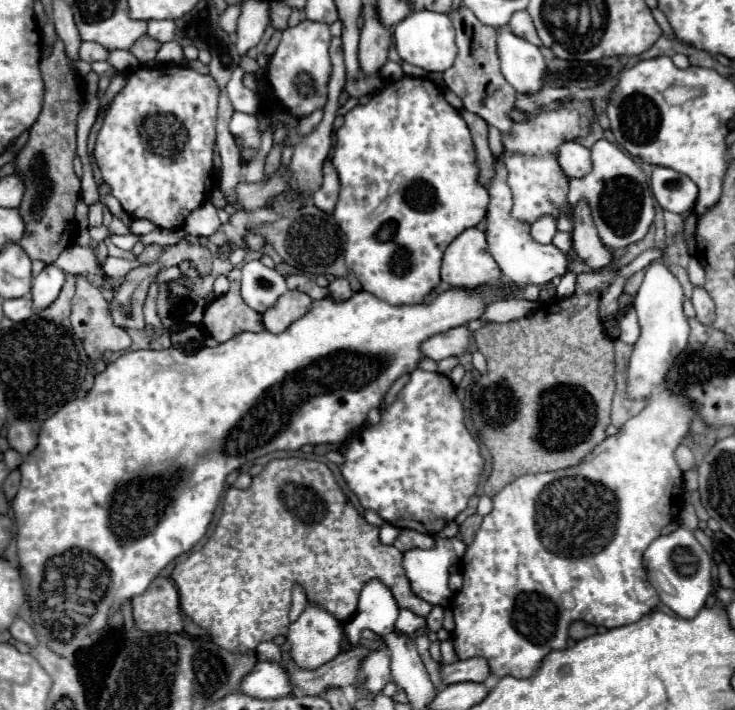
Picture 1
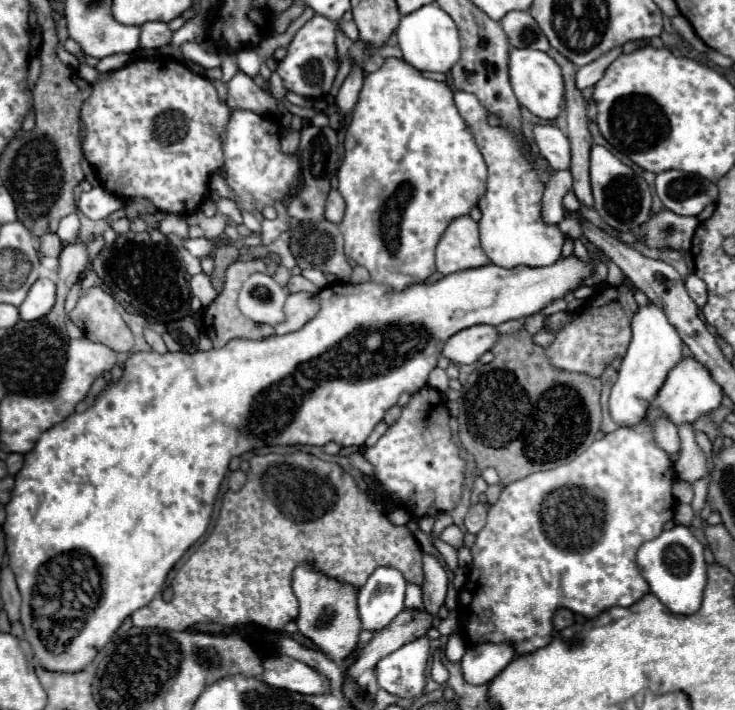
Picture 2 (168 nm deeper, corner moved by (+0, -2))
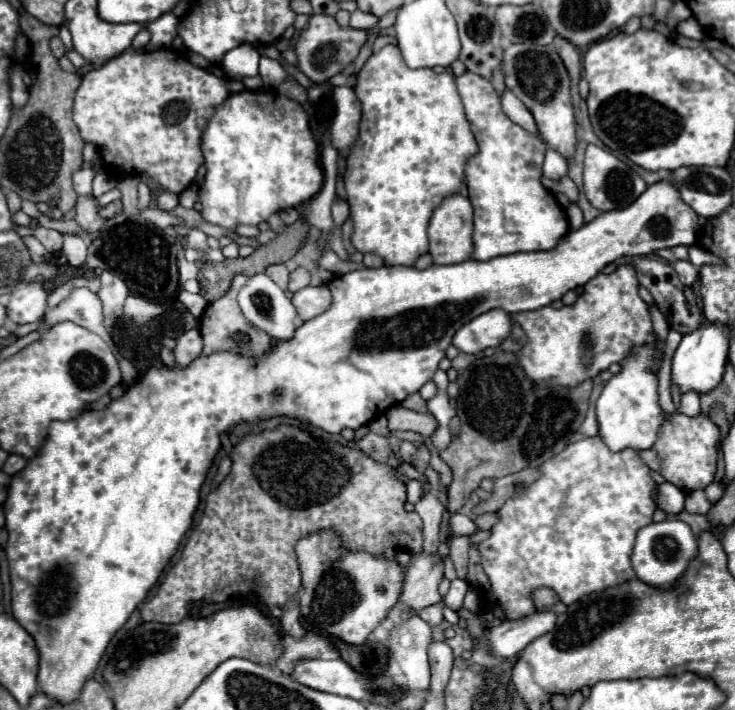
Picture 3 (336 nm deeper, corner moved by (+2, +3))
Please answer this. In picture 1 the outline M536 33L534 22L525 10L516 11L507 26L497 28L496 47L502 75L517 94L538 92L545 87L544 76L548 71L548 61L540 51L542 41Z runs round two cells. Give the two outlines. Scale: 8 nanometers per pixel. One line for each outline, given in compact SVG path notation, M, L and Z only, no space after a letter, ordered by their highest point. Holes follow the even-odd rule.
M525 10L513 13L507 26L514 32L514 35L526 39L527 42L537 45L538 48L542 46L542 41L539 39L539 35L536 34L534 22Z
M505 26L497 28L496 47L502 75L517 94L538 92L545 87L548 61L537 45L514 35Z

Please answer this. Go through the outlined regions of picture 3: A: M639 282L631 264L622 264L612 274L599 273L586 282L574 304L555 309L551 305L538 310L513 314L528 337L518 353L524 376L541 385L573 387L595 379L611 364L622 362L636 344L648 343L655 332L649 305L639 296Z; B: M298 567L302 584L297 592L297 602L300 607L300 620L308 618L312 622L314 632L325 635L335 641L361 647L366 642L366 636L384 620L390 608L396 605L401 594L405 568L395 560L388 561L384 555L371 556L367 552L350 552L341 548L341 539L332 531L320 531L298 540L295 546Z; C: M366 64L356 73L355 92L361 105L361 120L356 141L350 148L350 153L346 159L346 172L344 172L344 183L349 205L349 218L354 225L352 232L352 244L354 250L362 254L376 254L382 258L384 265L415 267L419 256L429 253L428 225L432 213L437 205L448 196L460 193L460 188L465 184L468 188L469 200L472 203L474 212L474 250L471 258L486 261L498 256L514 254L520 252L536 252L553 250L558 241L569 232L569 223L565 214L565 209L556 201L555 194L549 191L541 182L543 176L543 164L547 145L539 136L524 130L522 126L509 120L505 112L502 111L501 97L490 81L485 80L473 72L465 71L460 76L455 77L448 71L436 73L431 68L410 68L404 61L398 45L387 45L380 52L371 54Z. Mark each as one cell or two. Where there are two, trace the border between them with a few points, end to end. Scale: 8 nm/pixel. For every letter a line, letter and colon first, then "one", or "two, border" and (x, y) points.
A: one
B: one
C: two, border (455, 77), (464, 118), (476, 142), (475, 154), (464, 163), (465, 183)

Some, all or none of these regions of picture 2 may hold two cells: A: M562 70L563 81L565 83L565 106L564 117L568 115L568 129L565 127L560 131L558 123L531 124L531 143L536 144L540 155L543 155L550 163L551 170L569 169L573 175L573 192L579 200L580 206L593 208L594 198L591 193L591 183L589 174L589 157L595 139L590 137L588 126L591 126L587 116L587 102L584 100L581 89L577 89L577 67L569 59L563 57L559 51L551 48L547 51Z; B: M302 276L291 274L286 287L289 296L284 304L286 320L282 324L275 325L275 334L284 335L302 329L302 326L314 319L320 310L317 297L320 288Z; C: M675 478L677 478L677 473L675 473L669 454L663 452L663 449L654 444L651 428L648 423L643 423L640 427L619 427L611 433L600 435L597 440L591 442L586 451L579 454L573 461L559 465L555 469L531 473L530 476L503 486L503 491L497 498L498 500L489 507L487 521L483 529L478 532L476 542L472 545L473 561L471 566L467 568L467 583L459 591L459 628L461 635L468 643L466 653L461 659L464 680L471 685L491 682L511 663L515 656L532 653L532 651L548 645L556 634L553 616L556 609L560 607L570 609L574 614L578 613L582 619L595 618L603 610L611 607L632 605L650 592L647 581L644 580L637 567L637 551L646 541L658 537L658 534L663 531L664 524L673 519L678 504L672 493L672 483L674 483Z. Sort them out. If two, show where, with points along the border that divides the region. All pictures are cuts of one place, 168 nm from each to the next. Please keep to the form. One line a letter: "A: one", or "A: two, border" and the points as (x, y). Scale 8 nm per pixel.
A: two, border (565, 130), (566, 140), (570, 148), (569, 168)
B: two, border (289, 294), (298, 291), (316, 294)
C: two, border (468, 645), (487, 641), (507, 641), (513, 646), (517, 654)

